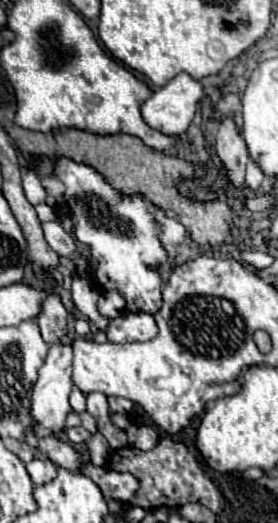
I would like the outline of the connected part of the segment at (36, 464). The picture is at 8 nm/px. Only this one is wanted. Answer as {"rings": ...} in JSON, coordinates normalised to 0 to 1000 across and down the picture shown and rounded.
{"rings":[[[115,878],[101,889],[94,889],[94,901],[115,916],[122,927],[158,927],[173,920],[187,920],[201,912],[201,889],[173,878]]]}

